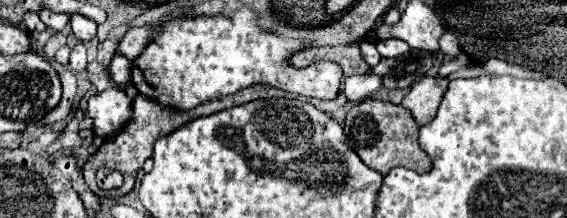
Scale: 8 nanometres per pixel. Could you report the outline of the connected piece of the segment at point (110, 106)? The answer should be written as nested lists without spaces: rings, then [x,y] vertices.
[[[106,89],[88,101],[88,115],[94,123],[94,133],[102,139],[116,135],[132,119],[132,101],[120,89]]]

